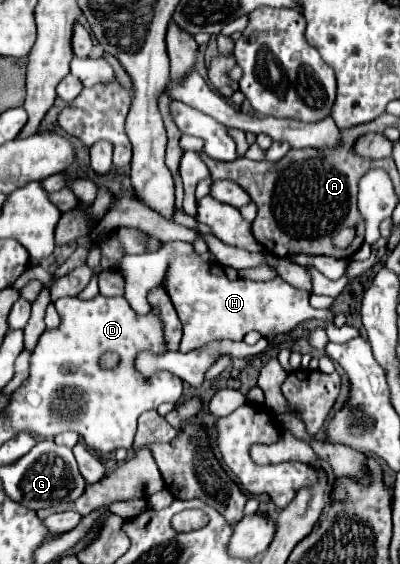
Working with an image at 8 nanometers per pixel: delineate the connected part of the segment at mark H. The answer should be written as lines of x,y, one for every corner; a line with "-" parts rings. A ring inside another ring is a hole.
198,254
172,258
162,284
184,326
180,352
198,350
214,340
224,340
224,338
240,342
252,330
260,332
264,338
274,338
290,332
300,322
314,320
314,318
326,324
326,334
332,342
348,342
360,336
360,332
352,326
338,328
334,324
330,310
312,308
308,302
310,294
290,286
280,276
268,282
254,282
246,278
230,280
224,272
224,266
218,266
218,262
202,260

